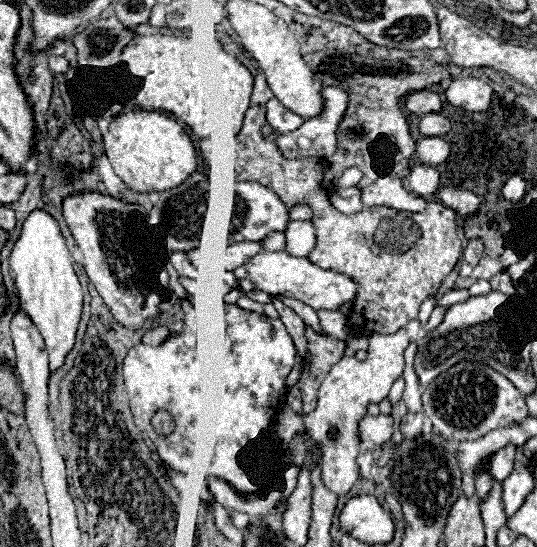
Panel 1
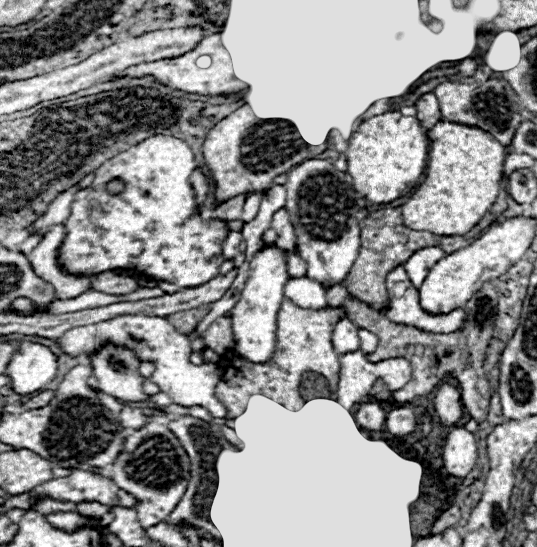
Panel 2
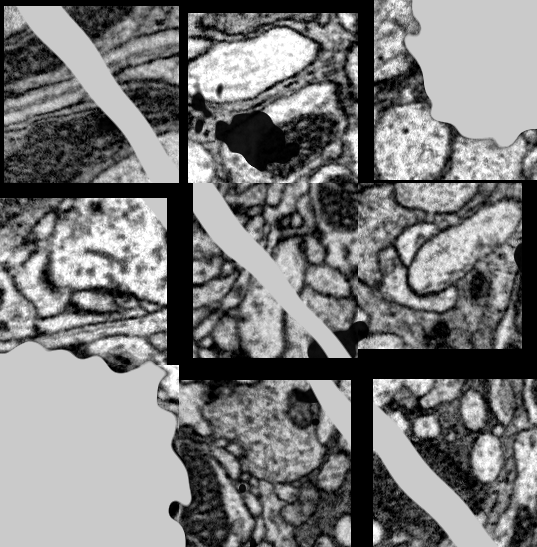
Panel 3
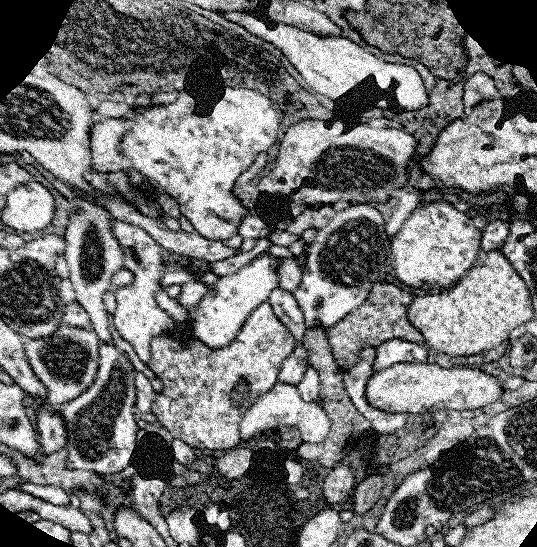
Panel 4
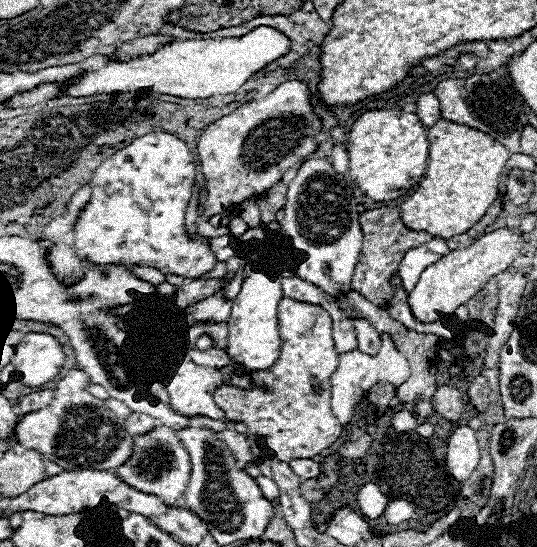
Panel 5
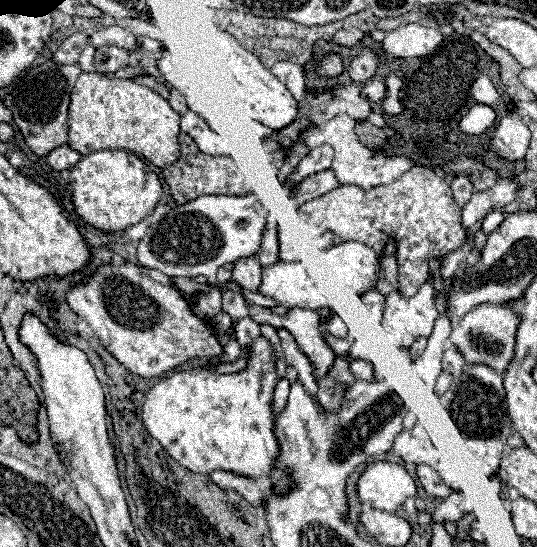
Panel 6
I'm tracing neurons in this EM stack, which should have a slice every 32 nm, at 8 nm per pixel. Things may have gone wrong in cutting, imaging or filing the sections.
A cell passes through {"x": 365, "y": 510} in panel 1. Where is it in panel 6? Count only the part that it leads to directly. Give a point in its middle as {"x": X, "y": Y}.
{"x": 384, "y": 484}

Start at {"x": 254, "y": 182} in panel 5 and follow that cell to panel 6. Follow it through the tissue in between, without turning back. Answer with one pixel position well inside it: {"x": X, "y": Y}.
{"x": 150, "y": 327}

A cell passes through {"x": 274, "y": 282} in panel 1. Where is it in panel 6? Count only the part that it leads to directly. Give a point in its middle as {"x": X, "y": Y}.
{"x": 347, "y": 270}

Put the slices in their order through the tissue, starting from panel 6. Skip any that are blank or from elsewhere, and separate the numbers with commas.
6, 5, 4, 3, 2, 1

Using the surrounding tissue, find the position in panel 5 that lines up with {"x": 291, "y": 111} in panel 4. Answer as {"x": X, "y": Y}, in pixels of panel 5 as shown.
{"x": 191, "y": 129}

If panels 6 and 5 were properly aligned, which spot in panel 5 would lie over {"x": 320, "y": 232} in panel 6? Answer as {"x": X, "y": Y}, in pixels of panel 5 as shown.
{"x": 296, "y": 325}

